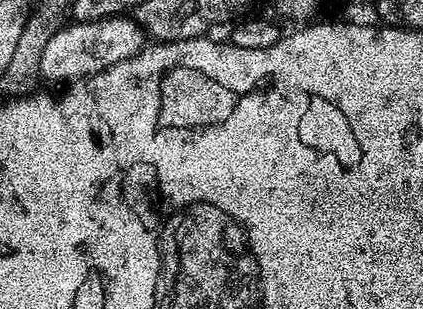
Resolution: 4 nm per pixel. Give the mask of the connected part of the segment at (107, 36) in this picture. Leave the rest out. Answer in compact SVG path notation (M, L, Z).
M109 16L93 21L74 20L62 27L56 32L56 36L52 36L52 40L48 40L48 48L44 48L44 56L40 60L40 68L42 69L42 78L58 82L61 78L65 80L84 80L91 74L98 74L101 70L106 70L116 62L122 62L126 58L140 53L147 45L148 35L142 29L142 25L135 22L130 16Z

